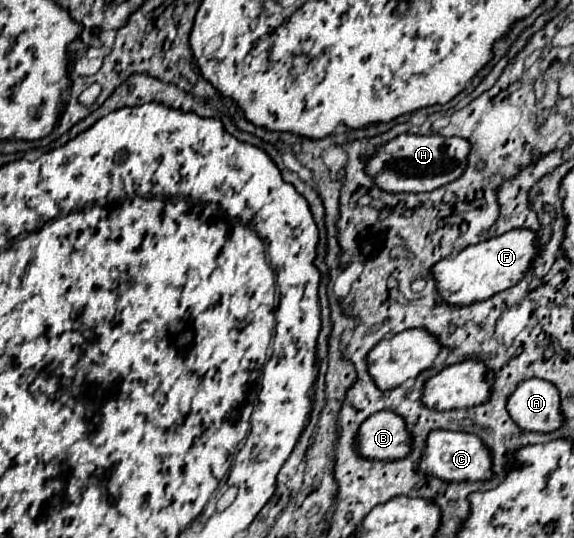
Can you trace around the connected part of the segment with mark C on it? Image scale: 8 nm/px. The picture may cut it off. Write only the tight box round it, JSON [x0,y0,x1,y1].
[420,431,494,481]

